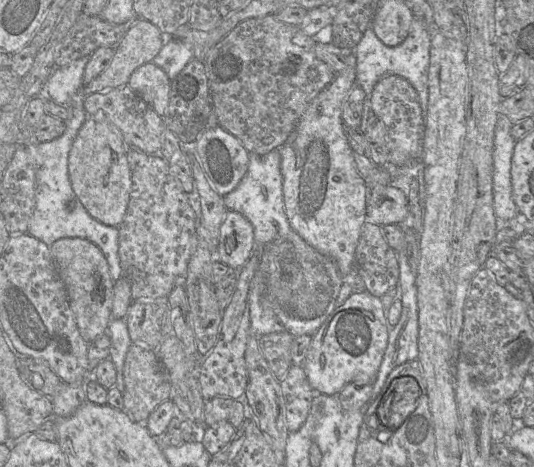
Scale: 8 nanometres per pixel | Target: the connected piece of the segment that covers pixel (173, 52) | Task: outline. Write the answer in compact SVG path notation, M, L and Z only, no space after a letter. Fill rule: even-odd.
M166 38L153 63L160 67L172 81L192 59L194 56L190 47L178 39Z

